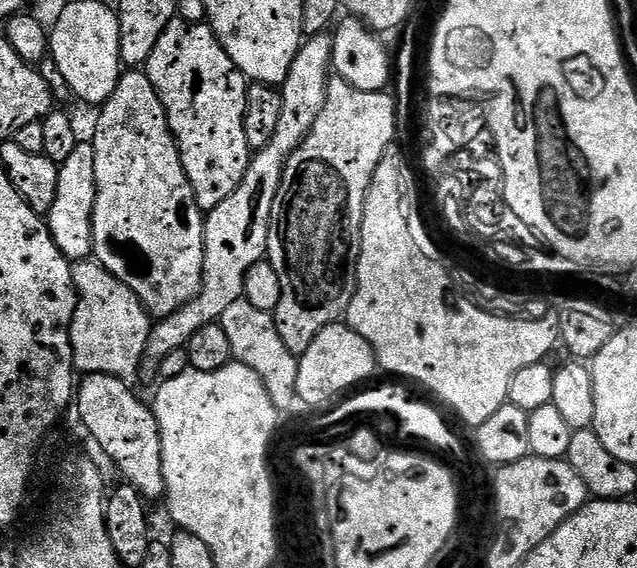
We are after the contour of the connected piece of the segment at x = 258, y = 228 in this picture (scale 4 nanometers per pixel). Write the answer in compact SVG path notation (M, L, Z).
M331 35L307 37L301 43L298 54L288 71L288 77L284 79L280 88L282 115L278 118L278 130L274 130L274 138L270 138L270 142L266 142L266 146L259 149L249 159L248 169L238 186L238 190L234 190L234 194L230 194L230 198L226 198L226 202L214 206L214 210L207 213L204 222L204 277L202 278L200 292L196 295L195 300L192 300L186 306L182 306L182 310L157 319L151 325L149 341L146 342L144 354L144 360L148 364L150 362L152 366L159 366L162 360L166 358L166 354L170 354L179 348L187 348L190 338L194 334L198 334L198 330L202 330L202 326L220 322L226 310L240 297L243 297L246 270L250 270L250 266L254 266L260 260L265 259L268 254L268 235L270 234L272 211L274 210L274 202L278 198L278 186L282 182L284 167L290 158L290 154L294 154L294 150L298 150L298 146L304 141L306 134L310 134L314 122L318 122L318 114L322 114L322 106L326 106L326 90L331 72Z

